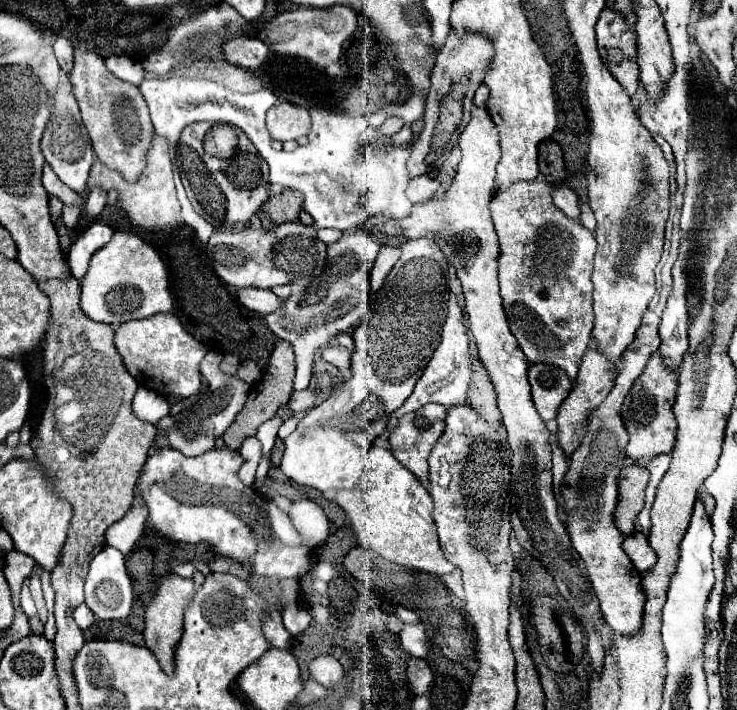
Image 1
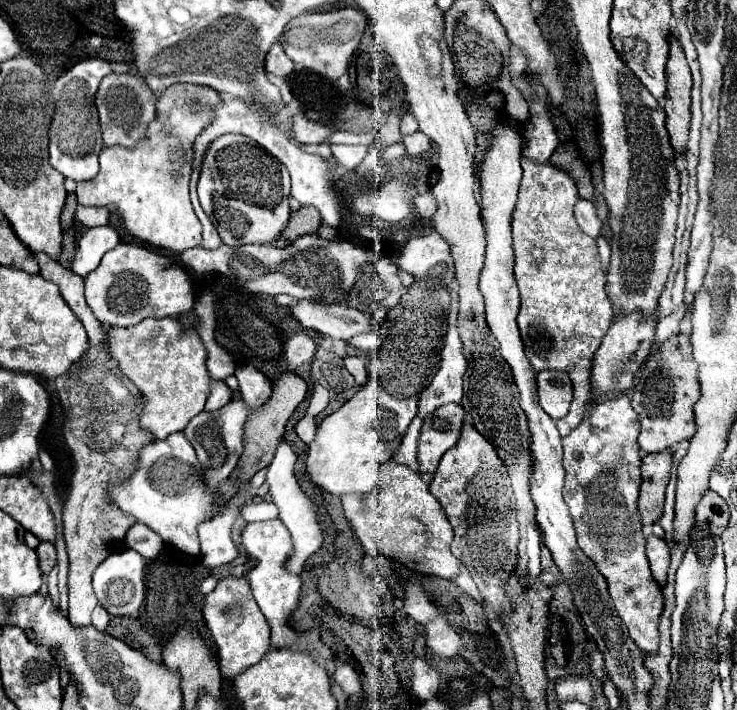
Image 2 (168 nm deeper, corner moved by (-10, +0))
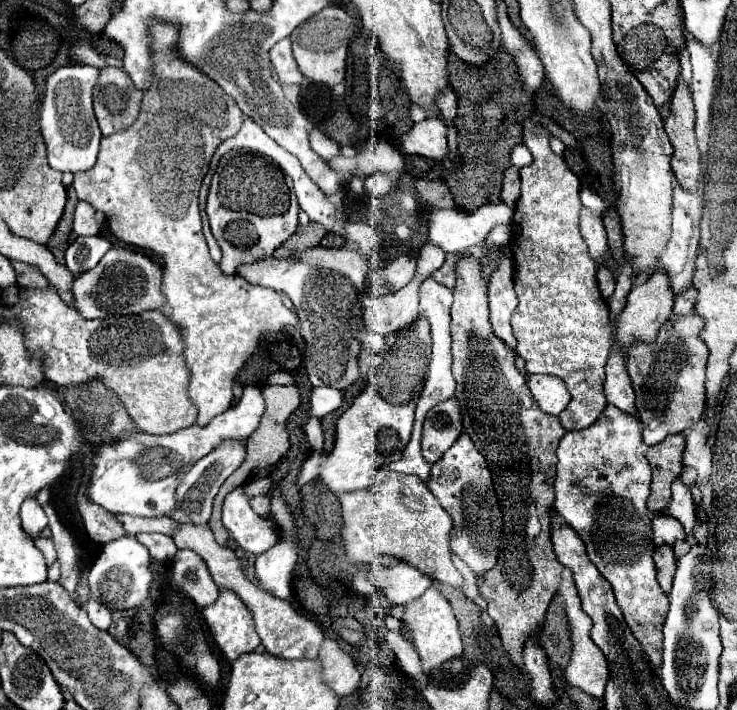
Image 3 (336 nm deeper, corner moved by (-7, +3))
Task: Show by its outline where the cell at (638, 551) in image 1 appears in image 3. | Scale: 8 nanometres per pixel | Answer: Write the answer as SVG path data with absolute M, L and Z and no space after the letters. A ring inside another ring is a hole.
M658 546L654 552L654 564L658 570L660 588L668 594L672 588L672 578L674 578L674 570L676 570L676 556L672 552L672 546Z

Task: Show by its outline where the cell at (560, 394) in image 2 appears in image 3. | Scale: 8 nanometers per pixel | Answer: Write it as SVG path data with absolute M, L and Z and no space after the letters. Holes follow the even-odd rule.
M532 374L528 378L528 388L530 388L534 400L538 402L538 406L546 414L558 416L570 402L570 392L568 392L566 384L556 376Z

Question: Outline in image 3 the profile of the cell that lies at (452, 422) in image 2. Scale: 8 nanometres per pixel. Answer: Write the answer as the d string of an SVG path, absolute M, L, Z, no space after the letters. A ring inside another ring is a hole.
M456 398L454 404L440 404L432 408L424 420L422 456L434 464L458 440L460 432L462 432L462 414Z

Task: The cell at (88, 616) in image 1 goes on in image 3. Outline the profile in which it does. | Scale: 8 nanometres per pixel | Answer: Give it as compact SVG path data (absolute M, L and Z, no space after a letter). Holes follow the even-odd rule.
M90 600L88 606L86 606L86 612L88 612L88 616L90 616L90 620L92 620L92 624L96 628L108 630L108 626L110 626L110 610L104 604L100 604L98 600Z

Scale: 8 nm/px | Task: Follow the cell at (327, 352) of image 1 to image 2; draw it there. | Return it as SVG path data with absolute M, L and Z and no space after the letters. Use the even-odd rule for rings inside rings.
M365 355L363 357L345 357L345 369L353 375L355 385L359 385L359 387L365 385L369 379L367 365L369 365L369 359Z

